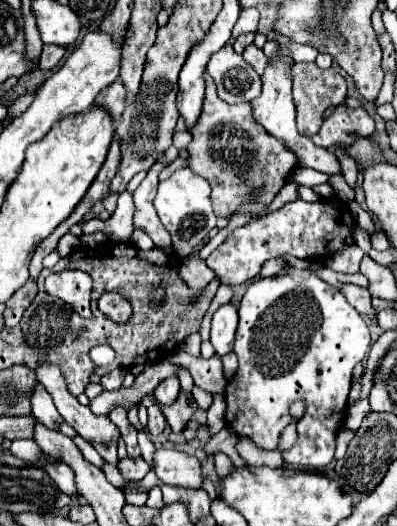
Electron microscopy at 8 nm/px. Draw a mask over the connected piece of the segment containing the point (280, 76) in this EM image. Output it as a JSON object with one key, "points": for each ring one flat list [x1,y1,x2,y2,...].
{"points":[[279,43,277,51,279,51,279,55,269,59,267,69,265,69,265,73,261,77,261,83,263,83,261,85,261,95,251,101,253,117,267,129,267,133,271,133,275,139,283,141,299,157,299,167,311,167,311,169,323,171,327,175,341,173,341,165,339,165,339,161,337,161,337,157,333,153,329,153,327,149,319,149,317,145,313,145,307,137,303,137,297,131,295,103,293,103,293,97,291,97,291,83,293,83,291,67,295,65,295,59,291,57,291,49,289,49,287,43]]}

